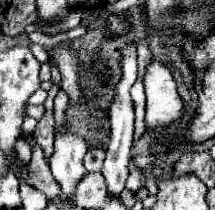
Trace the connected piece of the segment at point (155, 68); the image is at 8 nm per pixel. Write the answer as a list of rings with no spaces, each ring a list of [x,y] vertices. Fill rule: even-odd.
[[[150,63],[144,77],[146,89],[146,125],[150,131],[180,121],[182,99],[176,91],[176,81],[168,67]]]

